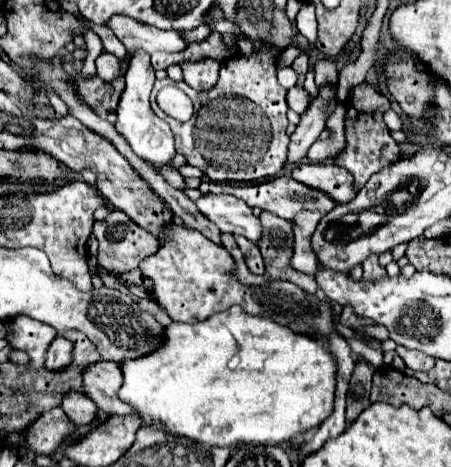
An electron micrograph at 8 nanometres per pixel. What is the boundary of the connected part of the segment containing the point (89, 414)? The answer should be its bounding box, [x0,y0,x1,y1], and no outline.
[62,392,98,424]

